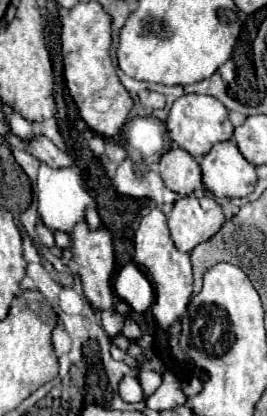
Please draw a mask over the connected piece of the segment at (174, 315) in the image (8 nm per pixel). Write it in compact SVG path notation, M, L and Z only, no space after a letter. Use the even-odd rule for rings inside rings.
M152 209L140 221L140 227L138 227L136 239L134 239L134 259L146 271L150 281L154 283L156 301L152 305L152 315L156 317L156 321L162 329L168 329L184 313L184 309L192 297L194 277L192 277L190 253L184 253L174 245L174 241L170 237L170 229L168 229L168 219L160 209Z

